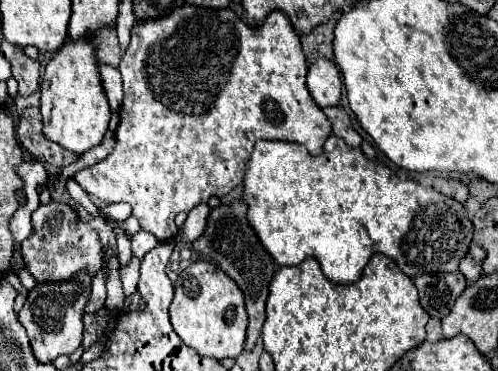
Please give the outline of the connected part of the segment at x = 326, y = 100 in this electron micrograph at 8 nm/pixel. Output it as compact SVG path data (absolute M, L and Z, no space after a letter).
M318 59L308 67L308 79L306 79L308 91L318 107L334 107L340 103L340 91L342 81L336 65L328 59Z

